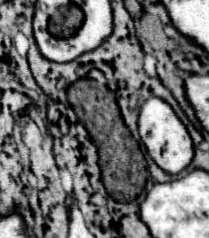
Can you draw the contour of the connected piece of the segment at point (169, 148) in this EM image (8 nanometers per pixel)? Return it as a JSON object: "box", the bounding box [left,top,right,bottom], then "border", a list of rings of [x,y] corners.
{"box":[139,98,193,174],"border":[[[149,98],[141,110],[139,110],[139,136],[149,152],[149,156],[155,160],[155,164],[165,170],[167,174],[181,174],[193,160],[193,142],[189,132],[185,130],[185,126],[181,124],[181,120],[175,116],[173,108],[169,104],[165,104],[161,98]]]}

